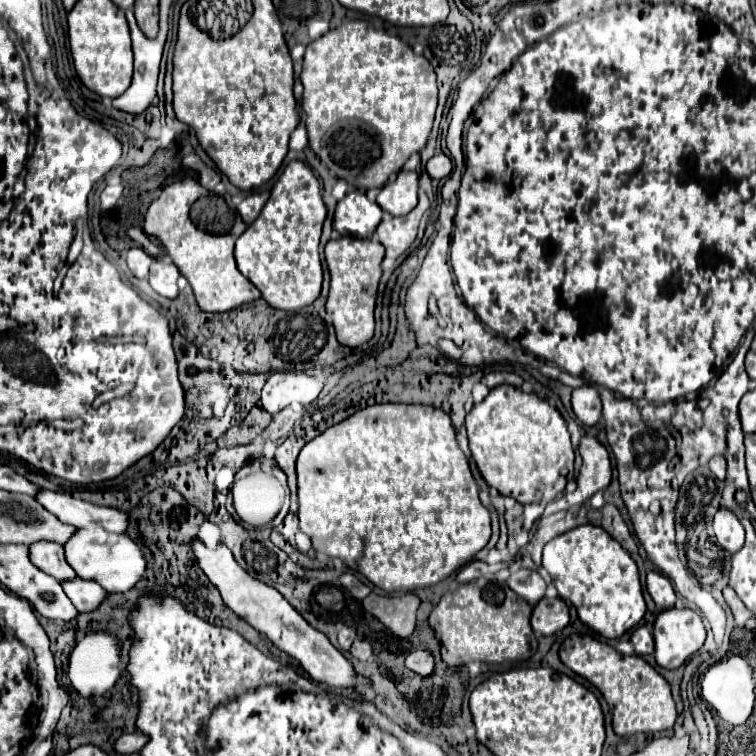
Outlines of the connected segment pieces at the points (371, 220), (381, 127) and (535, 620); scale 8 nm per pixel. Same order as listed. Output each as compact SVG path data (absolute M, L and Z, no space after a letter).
M362 192L346 194L334 212L334 230L342 236L370 238L382 220L382 208Z
M356 20L356 22L346 22L330 32L326 32L324 36L320 36L318 40L310 42L304 54L304 68L300 74L300 80L304 84L304 112L306 112L306 128L308 128L308 136L310 136L310 148L312 152L330 168L330 172L338 178L344 178L346 182L354 184L354 186L364 186L364 188L382 188L386 184L386 180L390 178L390 174L398 174L402 170L402 166L406 164L406 160L420 152L430 136L432 130L432 122L434 122L434 112L436 112L436 104L438 104L438 88L436 88L436 72L432 68L432 64L424 58L412 52L412 48L402 42L396 36L390 36L386 30L378 30L374 28L370 22L366 20Z
M542 598L534 610L532 610L532 618L530 624L534 628L534 632L542 634L542 636L552 636L556 632L560 632L562 628L568 626L568 606L562 598Z

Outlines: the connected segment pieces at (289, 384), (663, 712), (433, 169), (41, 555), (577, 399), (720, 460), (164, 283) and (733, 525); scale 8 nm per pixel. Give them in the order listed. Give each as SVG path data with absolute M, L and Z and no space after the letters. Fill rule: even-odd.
M276 372L272 374L262 390L262 406L270 414L278 414L286 404L300 402L304 406L312 404L322 392L322 382L308 374Z
M572 634L560 646L560 660L578 676L592 682L610 706L612 728L618 736L632 736L638 732L670 730L676 722L676 708L668 682L640 656L624 656L614 648L602 644L590 634Z
M436 154L426 162L425 171L430 174L430 178L434 180L442 180L452 172L452 160L446 154ZM446 174L446 176L444 176Z
M36 542L36 544L32 544L30 546L30 560L42 572L54 576L60 582L76 578L76 572L66 562L64 548L60 544L52 544L52 542Z
M592 386L574 388L572 390L572 410L582 424L594 426L600 420L600 410L602 410L602 402L600 402L596 388Z
M714 456L708 466L710 466L710 470L712 470L720 480L724 480L724 476L726 476L726 460L724 460L724 456Z
M156 258L152 260L148 282L150 286L164 298L176 298L178 296L178 278L180 272L168 258Z
M718 508L714 516L714 534L718 538L718 544L728 550L730 554L738 552L744 544L744 528L736 514L728 508Z

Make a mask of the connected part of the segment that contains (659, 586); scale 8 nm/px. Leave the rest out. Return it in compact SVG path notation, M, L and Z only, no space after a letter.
M648 572L648 576L646 576L646 588L648 588L652 600L656 602L656 606L660 610L668 610L668 608L674 606L676 592L674 592L670 580L664 574L660 574L660 572Z

